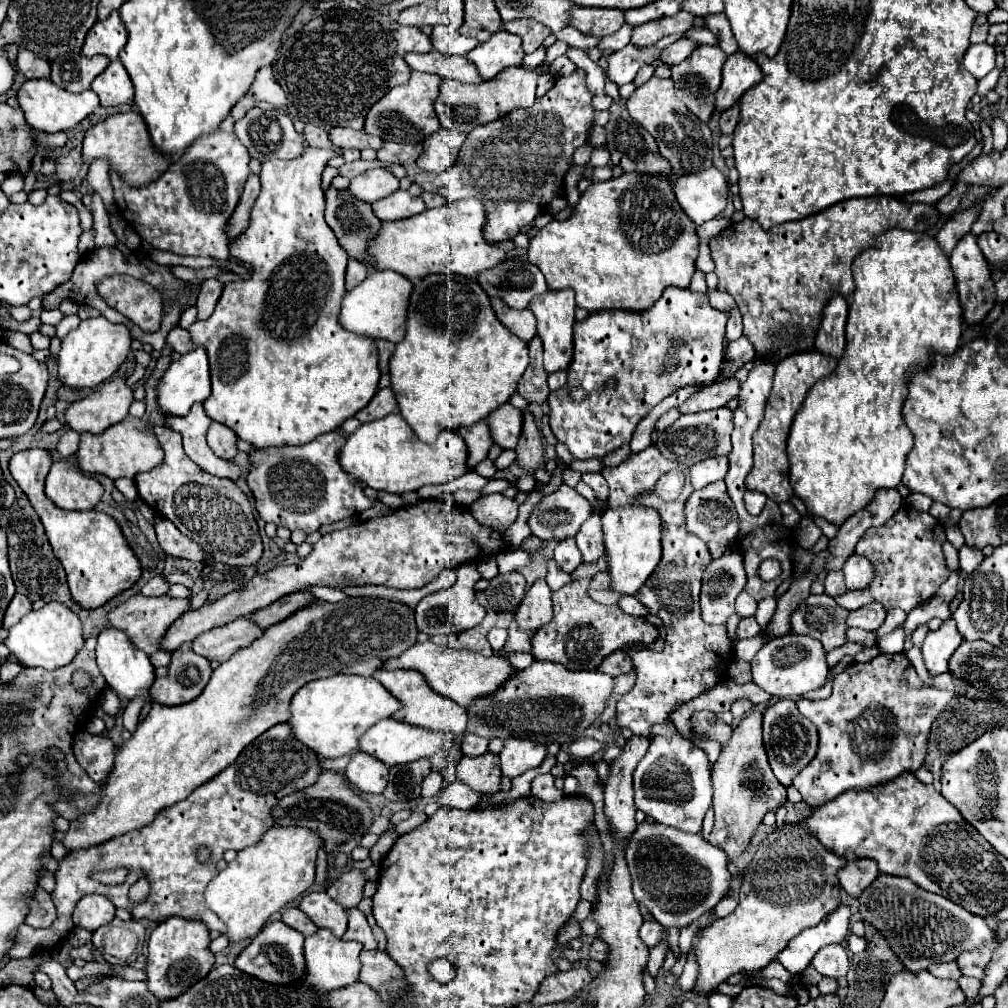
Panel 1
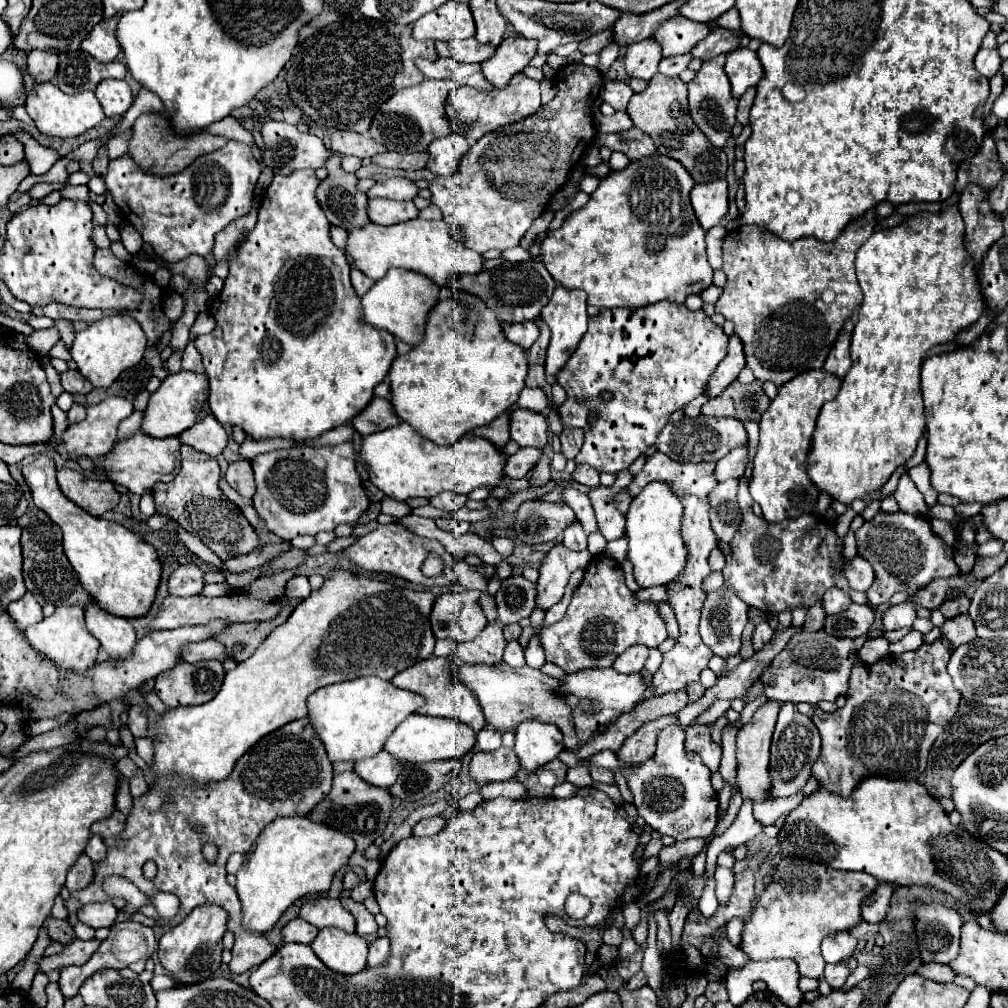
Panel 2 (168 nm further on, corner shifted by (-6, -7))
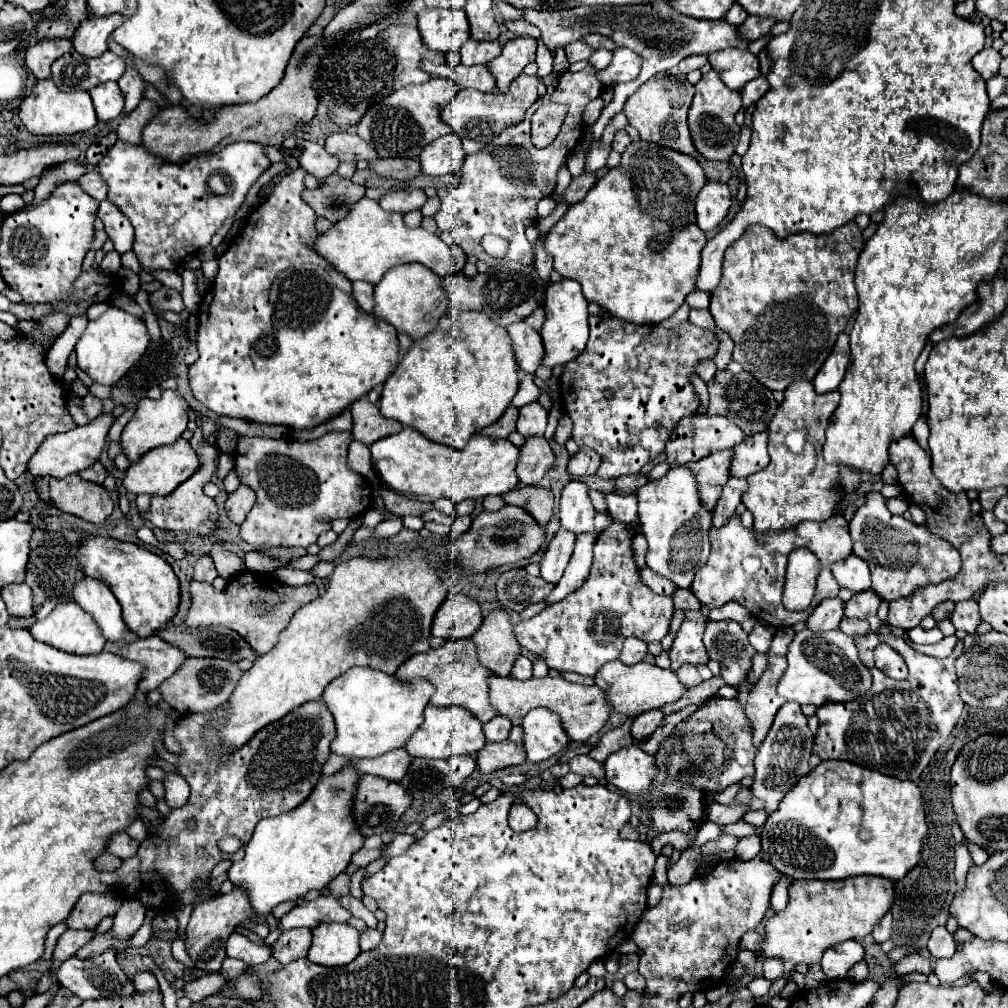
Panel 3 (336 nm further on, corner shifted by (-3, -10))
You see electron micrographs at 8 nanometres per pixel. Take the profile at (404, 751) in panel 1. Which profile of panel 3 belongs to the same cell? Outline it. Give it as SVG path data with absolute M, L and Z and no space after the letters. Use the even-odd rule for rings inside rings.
M427 706L423 712L423 724L405 742L405 750L411 758L449 758L457 754L477 754L485 746L483 724L465 708L433 708Z

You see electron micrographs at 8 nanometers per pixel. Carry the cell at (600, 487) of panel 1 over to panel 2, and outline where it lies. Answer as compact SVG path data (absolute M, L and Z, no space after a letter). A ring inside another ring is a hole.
M578 465L576 471L572 473L572 479L574 479L576 483L582 483L582 485L588 485L588 487L594 489L594 487L600 485L598 475L600 475L600 473L596 473L596 469L592 469L592 467L588 467L588 465Z

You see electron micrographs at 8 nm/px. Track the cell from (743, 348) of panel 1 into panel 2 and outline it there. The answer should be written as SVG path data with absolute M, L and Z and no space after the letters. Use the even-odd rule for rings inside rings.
M730 335L728 355L724 357L724 361L718 365L716 373L712 375L712 381L708 383L706 393L710 397L716 397L716 393L722 393L724 387L728 387L738 377L742 367L744 367L744 347L740 345L740 339L736 335Z

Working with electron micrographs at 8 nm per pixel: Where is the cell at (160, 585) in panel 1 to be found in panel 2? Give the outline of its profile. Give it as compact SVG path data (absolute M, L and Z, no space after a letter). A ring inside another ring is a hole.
M184 563L170 577L168 591L170 591L170 595L190 597L190 595L200 593L204 589L204 585L206 585L204 583L204 571L194 563Z

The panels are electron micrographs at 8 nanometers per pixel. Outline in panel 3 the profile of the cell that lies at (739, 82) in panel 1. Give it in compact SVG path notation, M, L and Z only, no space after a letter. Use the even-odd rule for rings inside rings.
M727 48L721 52L713 52L709 54L709 62L715 70L719 70L723 82L735 92L761 74L759 58L749 50L741 48Z

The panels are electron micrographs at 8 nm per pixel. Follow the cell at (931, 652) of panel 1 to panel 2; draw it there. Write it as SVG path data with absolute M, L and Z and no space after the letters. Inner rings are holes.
M964 613L952 619L946 619L946 623L942 625L942 635L952 643L952 647L958 647L962 643L976 639L976 627L974 627L972 617Z

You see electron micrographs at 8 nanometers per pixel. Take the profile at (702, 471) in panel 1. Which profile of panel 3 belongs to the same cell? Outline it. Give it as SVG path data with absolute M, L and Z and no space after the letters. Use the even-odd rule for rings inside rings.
M759 432L755 436L747 436L737 448L733 448L733 460L729 466L731 476L747 478L769 464L767 454L767 432Z

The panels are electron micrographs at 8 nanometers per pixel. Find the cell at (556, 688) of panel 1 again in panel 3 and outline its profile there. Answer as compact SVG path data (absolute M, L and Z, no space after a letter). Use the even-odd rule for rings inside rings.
M613 660L613 662L609 662L609 664L605 664L603 668L597 670L595 686L599 686L605 692L605 702L615 712L623 712L627 716L639 716L641 712L661 708L663 704L675 702L687 690L671 670L663 670L663 668L649 664L649 662L625 666L619 660Z

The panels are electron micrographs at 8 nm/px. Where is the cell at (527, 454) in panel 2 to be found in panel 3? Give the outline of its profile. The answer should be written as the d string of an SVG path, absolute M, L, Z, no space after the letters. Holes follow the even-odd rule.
M531 436L521 446L521 456L517 462L517 478L521 484L539 484L555 462L551 446L543 436Z

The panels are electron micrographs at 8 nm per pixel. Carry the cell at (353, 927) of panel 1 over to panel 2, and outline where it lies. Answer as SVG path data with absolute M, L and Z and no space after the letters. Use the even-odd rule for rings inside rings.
M350 897L348 898L339 898L343 907L346 907L354 917L356 917L356 933L358 935L368 935L368 933L376 933L378 925L374 921L374 915L358 901L352 901Z

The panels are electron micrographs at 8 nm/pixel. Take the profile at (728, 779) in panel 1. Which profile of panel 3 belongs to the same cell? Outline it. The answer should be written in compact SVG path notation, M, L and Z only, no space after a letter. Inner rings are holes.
M769 654L769 666L763 672L763 676L759 678L759 682L755 684L755 688L749 694L745 712L749 716L751 728L753 728L753 746L755 750L761 748L761 740L765 740L777 710L783 706L785 700L781 700L781 696L777 696L775 688L777 682L781 678L781 674L787 668L787 660L785 656L775 656Z

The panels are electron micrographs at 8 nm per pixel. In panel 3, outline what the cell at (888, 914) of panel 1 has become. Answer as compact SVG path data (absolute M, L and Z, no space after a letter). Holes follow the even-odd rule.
M947 928L933 930L933 944L927 944L927 950L933 958L951 958L955 954L955 940Z

